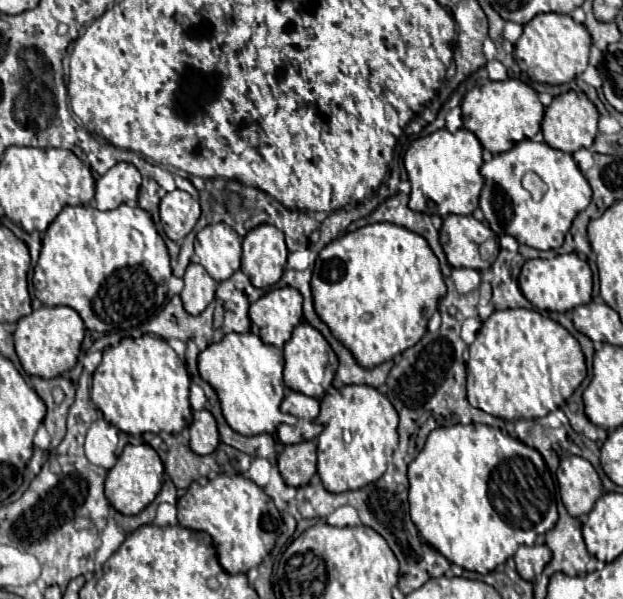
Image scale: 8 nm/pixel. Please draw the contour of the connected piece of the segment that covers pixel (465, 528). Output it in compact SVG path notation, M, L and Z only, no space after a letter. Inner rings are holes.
M454 424L430 432L422 452L408 464L410 516L422 538L452 564L480 574L504 564L522 544L534 544L538 530L550 530L556 520L554 482L538 450L486 424Z

